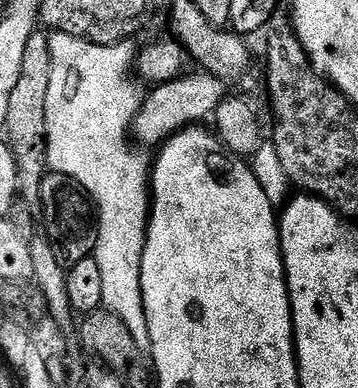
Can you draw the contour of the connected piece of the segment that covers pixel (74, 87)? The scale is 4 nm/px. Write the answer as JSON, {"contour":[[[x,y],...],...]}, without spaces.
{"contour":[[[51,32],[47,36],[49,54],[53,58],[53,75],[49,78],[49,98],[45,102],[47,123],[47,162],[52,173],[75,181],[89,197],[99,225],[99,237],[93,253],[102,277],[102,307],[121,318],[125,330],[133,334],[136,353],[150,357],[149,322],[145,318],[143,291],[141,290],[141,258],[147,241],[147,222],[151,215],[149,195],[149,160],[139,152],[131,152],[127,145],[132,124],[139,112],[141,94],[135,89],[133,69],[137,59],[134,43],[101,46],[87,40],[78,40],[64,32]]]}

